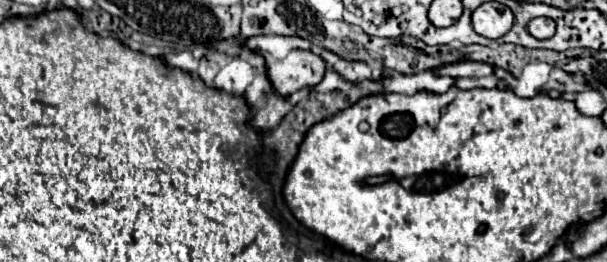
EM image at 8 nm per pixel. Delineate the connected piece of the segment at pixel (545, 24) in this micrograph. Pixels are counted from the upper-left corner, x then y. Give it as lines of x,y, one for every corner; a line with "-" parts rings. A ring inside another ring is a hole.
536,17
528,23
528,33
536,39
550,39
556,31
556,25
552,19
548,17

